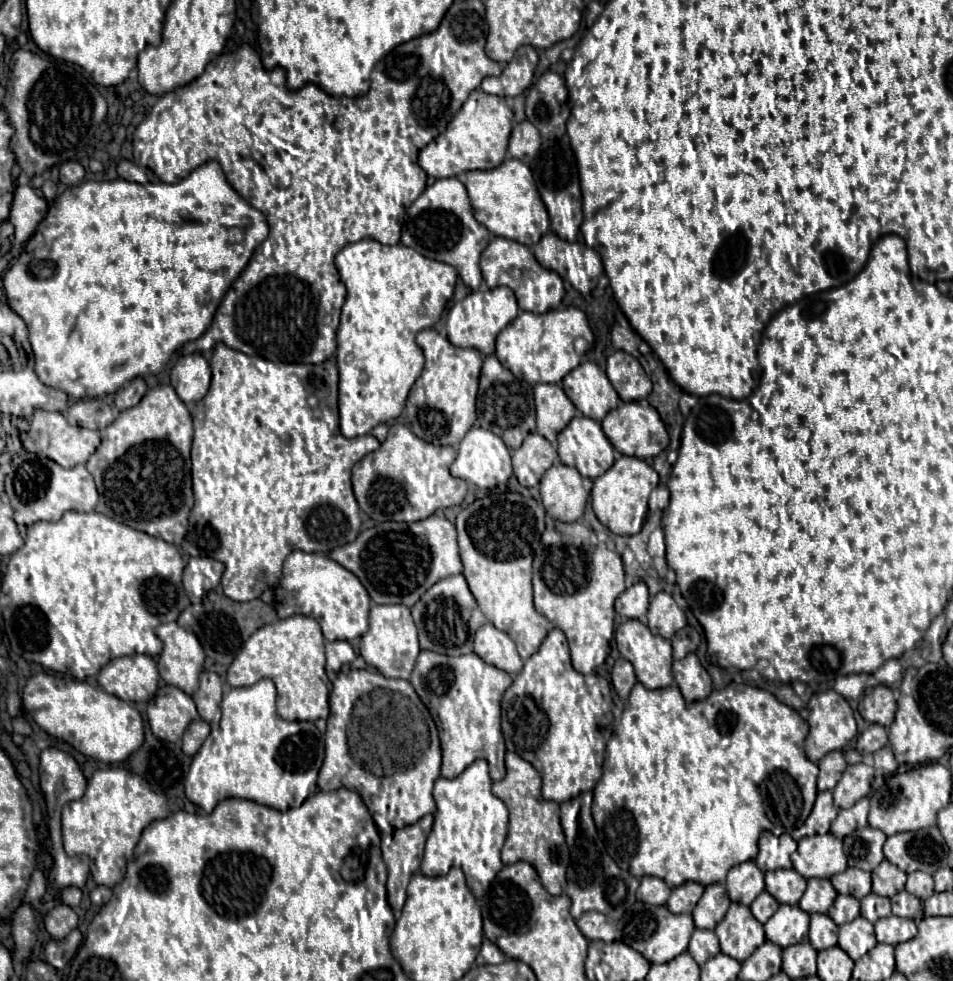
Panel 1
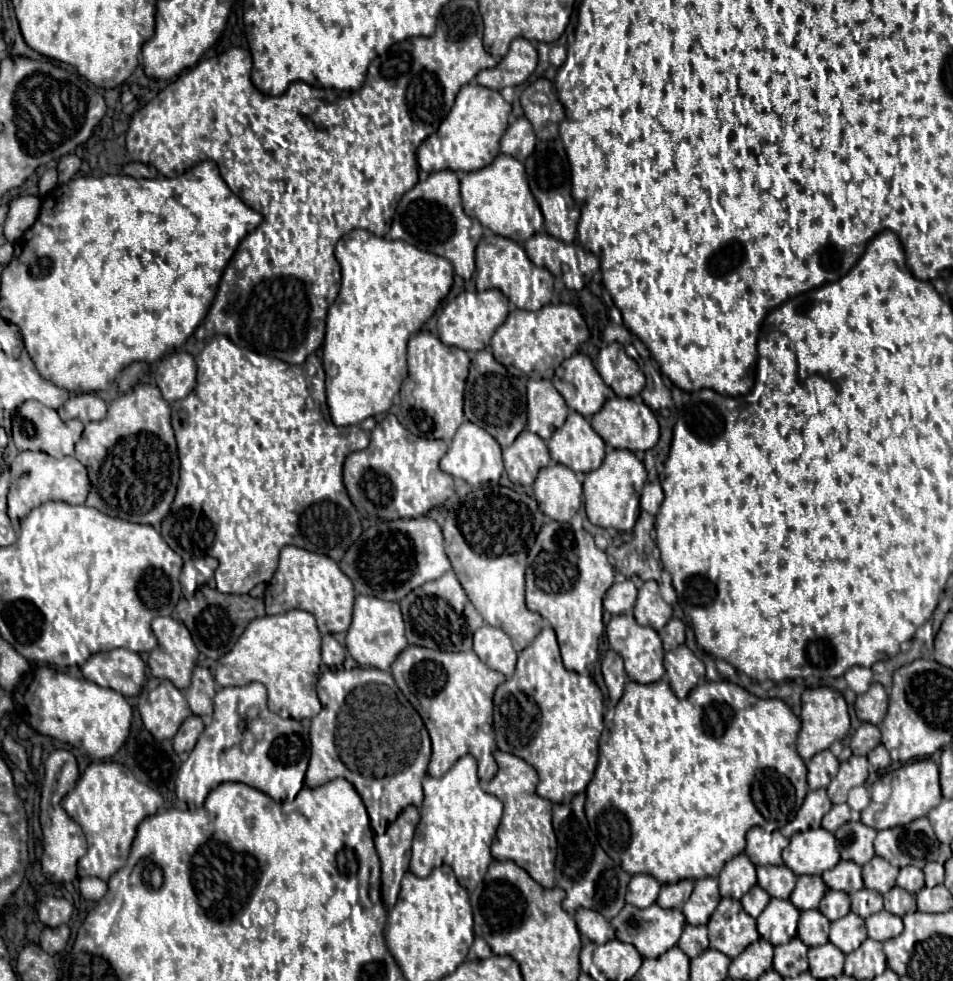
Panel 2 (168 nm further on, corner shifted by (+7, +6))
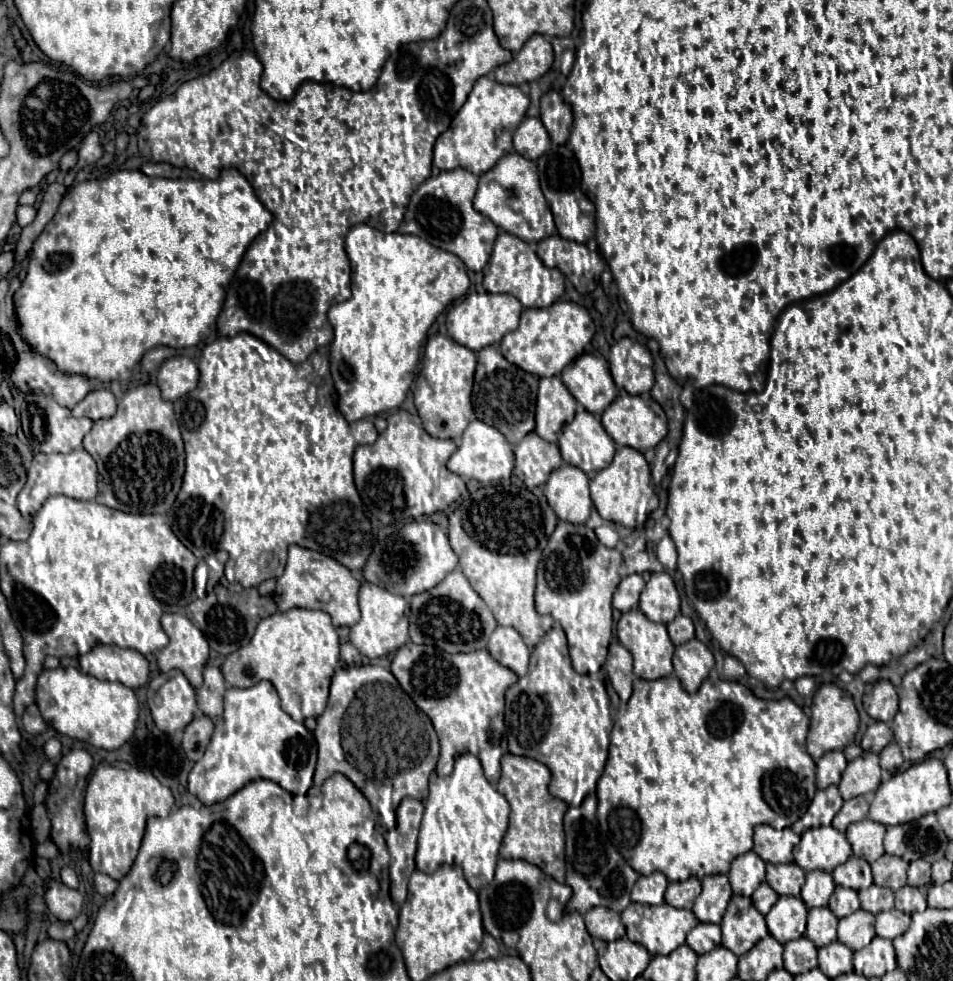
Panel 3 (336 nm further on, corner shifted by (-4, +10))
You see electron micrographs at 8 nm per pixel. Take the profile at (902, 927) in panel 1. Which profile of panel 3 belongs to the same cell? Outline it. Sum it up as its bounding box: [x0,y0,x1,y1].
[875,908,911,940]

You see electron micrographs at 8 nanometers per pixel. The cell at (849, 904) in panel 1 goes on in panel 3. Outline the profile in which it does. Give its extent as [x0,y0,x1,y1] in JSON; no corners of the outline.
[829,886,861,918]

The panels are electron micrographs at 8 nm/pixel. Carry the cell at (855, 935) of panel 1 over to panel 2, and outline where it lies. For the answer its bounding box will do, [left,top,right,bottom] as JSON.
[830,912,868,954]

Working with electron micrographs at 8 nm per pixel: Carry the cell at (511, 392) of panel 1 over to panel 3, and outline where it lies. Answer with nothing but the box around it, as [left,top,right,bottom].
[473,346,539,444]

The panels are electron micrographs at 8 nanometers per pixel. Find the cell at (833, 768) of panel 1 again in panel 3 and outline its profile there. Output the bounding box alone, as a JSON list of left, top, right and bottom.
[817,750,847,790]

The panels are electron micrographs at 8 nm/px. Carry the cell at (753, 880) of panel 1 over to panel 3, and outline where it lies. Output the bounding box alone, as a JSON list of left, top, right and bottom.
[729,852,765,896]

